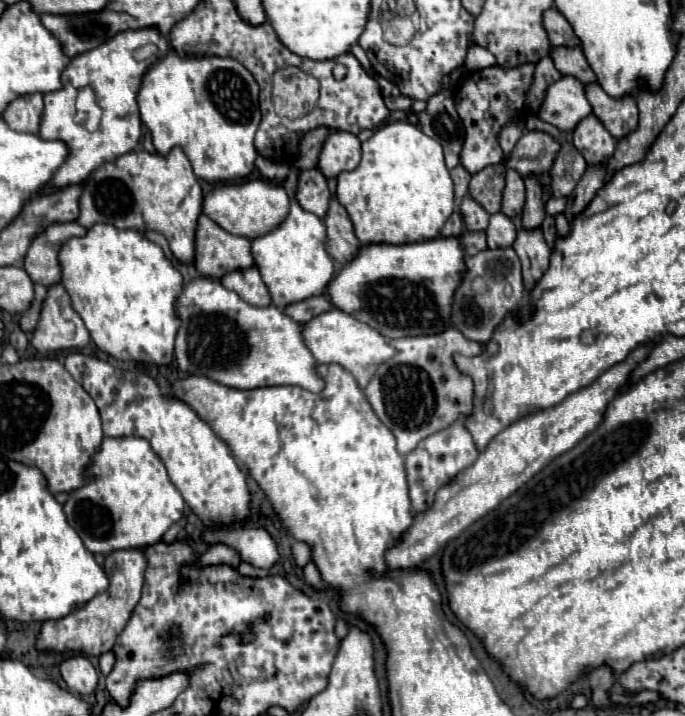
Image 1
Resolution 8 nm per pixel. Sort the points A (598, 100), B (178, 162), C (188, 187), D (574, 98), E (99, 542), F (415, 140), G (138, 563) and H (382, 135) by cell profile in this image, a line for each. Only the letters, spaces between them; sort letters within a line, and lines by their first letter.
A
B C
D
E
F H
G

